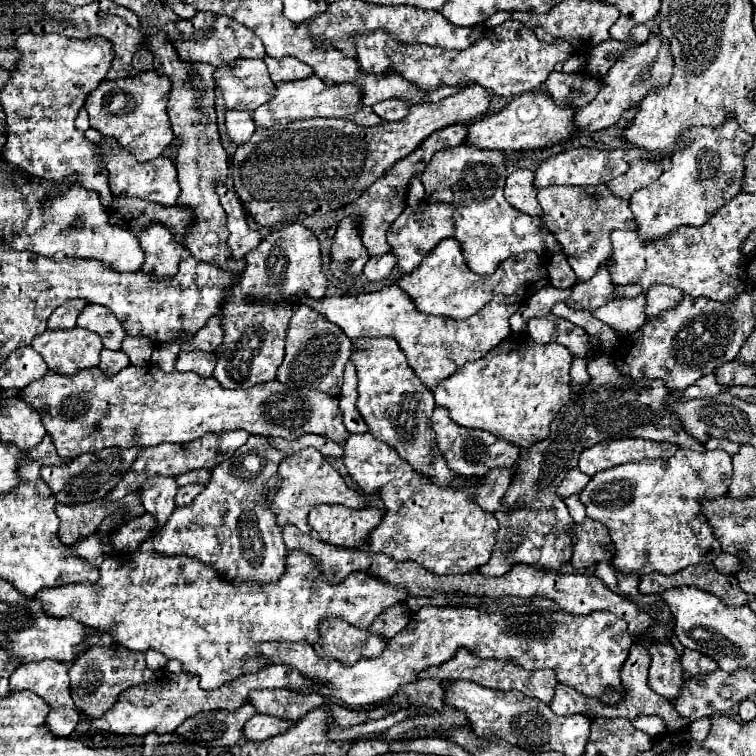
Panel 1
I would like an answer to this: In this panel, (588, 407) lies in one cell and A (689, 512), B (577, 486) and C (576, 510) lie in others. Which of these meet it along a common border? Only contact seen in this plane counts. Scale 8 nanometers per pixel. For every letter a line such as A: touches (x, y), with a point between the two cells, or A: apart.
A: touches (692, 449)
B: touches (561, 481)
C: touches (568, 510)

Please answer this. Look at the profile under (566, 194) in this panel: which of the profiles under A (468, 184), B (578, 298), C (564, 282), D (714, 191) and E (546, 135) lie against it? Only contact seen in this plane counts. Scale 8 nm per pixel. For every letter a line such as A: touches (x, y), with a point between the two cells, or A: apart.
A: touches (551, 233)
B: touches (591, 276)
C: touches (569, 265)
D: touches (633, 215)
E: apart

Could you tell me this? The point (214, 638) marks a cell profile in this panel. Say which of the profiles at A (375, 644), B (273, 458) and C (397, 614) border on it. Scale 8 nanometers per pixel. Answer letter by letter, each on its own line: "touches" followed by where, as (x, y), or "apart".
A: touches (340, 618)
B: touches (211, 565)
C: touches (383, 612)

